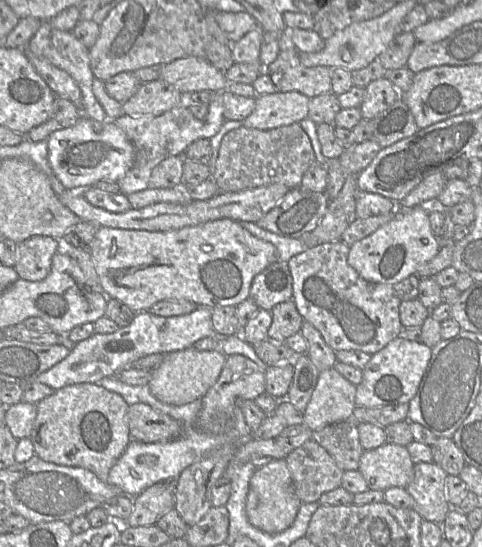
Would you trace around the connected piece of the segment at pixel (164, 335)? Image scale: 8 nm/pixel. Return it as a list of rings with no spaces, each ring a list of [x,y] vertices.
[[[197,307],[189,314],[163,317],[149,311],[138,312],[132,322],[119,327],[114,333],[94,333],[75,343],[62,361],[36,377],[36,381],[57,391],[79,383],[99,383],[104,377],[113,376],[147,355],[191,348],[200,339],[215,335],[212,325],[212,308]]]

